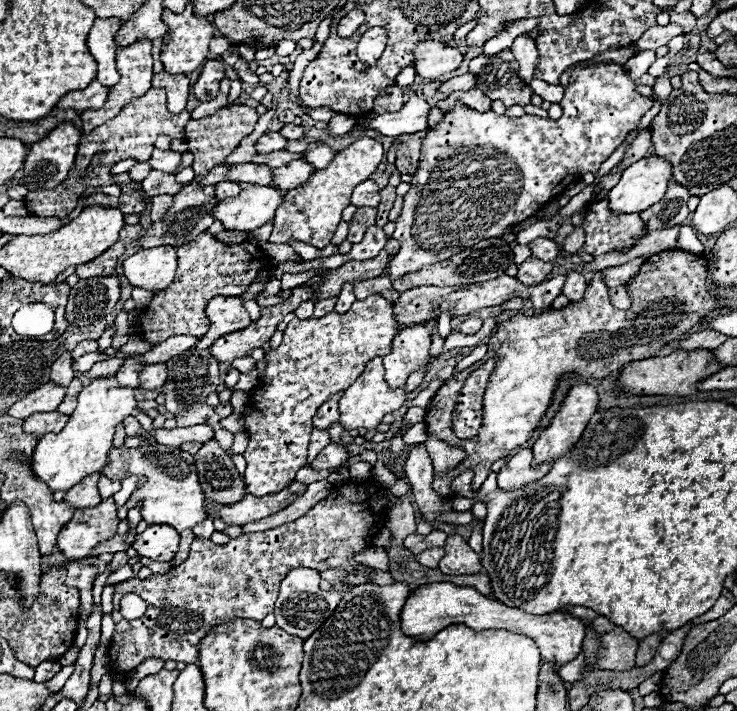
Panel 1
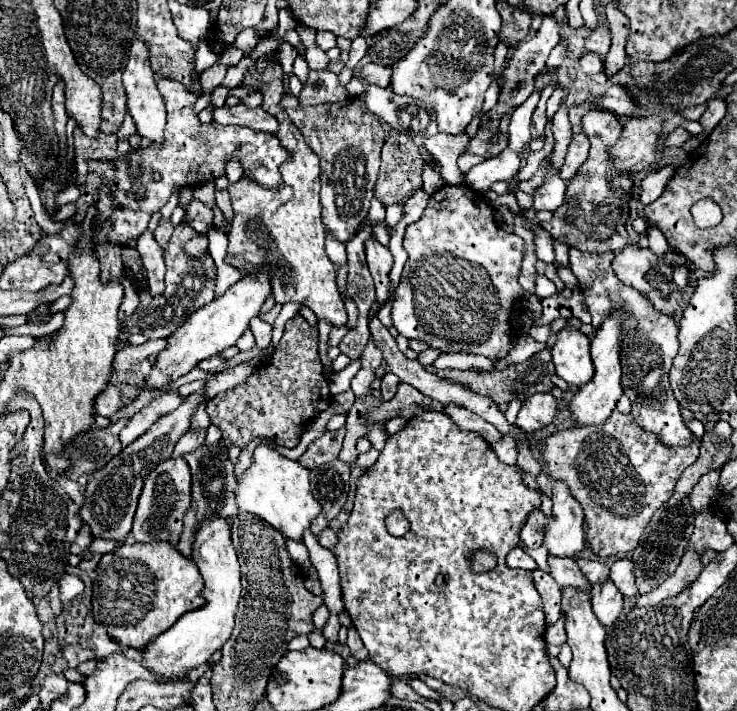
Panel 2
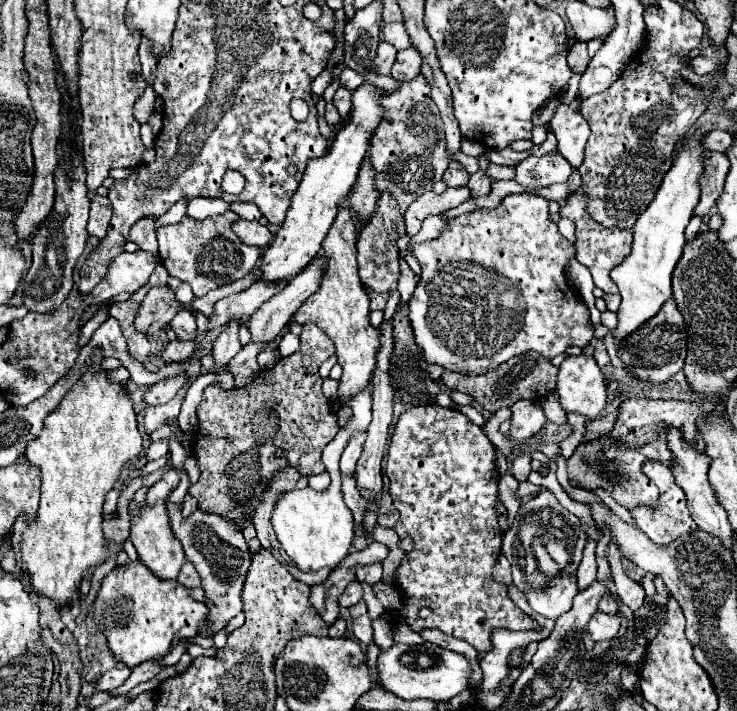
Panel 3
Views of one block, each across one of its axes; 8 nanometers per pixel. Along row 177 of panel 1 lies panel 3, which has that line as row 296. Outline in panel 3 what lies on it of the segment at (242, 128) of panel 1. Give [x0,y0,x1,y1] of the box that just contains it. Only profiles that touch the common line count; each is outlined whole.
[156,210,262,298]

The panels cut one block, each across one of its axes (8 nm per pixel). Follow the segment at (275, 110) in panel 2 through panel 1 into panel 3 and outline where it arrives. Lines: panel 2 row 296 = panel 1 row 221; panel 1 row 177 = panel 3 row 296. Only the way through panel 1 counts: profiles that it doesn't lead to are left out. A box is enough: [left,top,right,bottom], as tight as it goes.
[292,208,380,402]

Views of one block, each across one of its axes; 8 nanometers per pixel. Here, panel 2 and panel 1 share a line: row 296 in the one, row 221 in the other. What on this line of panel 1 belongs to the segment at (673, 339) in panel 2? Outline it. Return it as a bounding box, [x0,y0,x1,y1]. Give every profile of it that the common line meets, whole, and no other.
[584,200,648,256]

